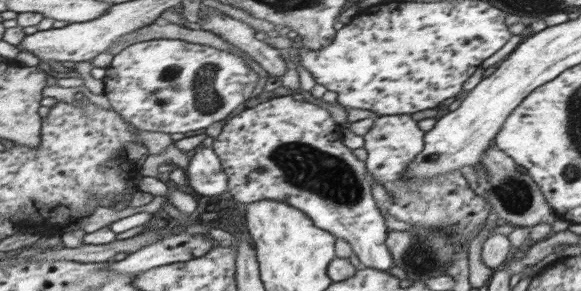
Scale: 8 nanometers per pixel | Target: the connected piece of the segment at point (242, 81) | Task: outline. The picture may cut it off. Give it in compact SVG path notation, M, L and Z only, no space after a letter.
M150 39L150 41L140 41L140 43L134 43L124 47L123 51L120 51L113 57L113 61L110 62L106 76L103 77L105 83L104 94L108 98L112 109L116 110L124 121L132 123L138 130L146 131L159 131L166 133L186 133L186 131L196 131L196 129L202 129L202 127L208 127L216 121L224 121L224 117L228 117L238 105L246 103L247 99L251 97L256 85L259 81L259 74L256 73L243 59L227 51L220 51L209 45L200 45L197 43L188 43L179 39Z

